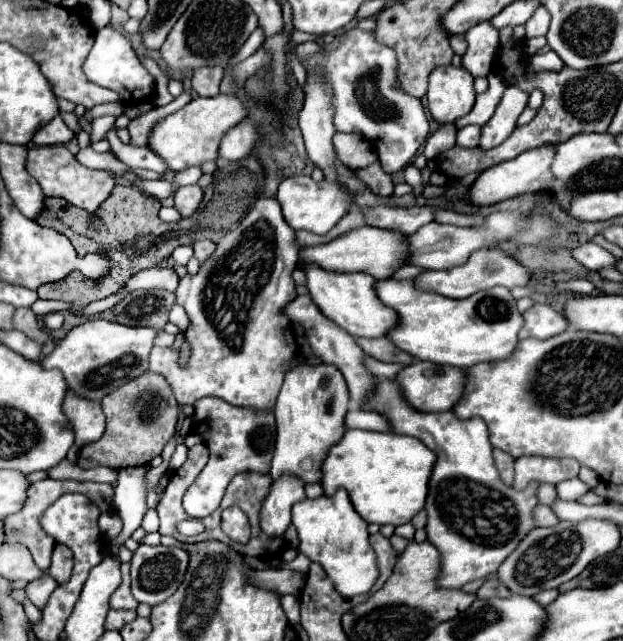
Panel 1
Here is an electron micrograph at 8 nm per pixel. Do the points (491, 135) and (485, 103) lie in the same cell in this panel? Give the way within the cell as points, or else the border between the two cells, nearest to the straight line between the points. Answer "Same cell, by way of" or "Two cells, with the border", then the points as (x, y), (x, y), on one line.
Two cells, with the border (481, 127), (494, 115), (497, 105), (500, 103), (501, 97), (509, 85)

